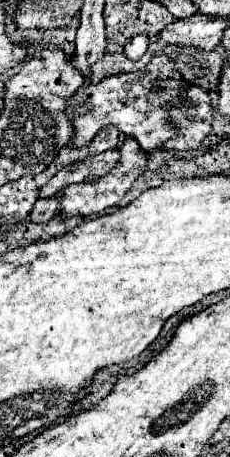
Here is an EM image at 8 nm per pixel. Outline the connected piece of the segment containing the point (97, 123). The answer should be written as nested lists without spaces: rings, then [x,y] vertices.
[[[165,52],[155,54],[143,70],[121,72],[103,78],[99,84],[83,84],[67,100],[67,118],[73,124],[71,146],[87,146],[103,126],[117,126],[123,134],[139,140],[145,154],[161,150],[163,144],[179,134],[169,112],[183,100],[191,84],[177,72],[175,60]]]

